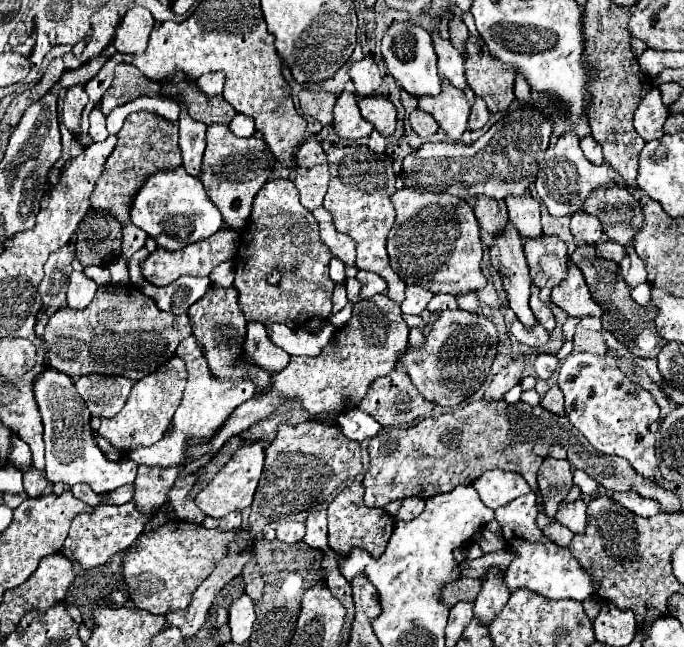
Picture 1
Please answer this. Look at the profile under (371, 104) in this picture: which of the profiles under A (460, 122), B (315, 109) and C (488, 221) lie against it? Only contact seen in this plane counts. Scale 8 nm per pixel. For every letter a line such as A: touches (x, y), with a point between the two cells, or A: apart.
A: apart
B: apart
C: apart

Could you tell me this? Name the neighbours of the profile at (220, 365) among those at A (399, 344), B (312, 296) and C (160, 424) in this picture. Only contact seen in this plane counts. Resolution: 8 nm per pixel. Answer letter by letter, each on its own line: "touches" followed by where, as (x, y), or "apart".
A: touches (268, 385)
B: touches (238, 304)
C: apart

